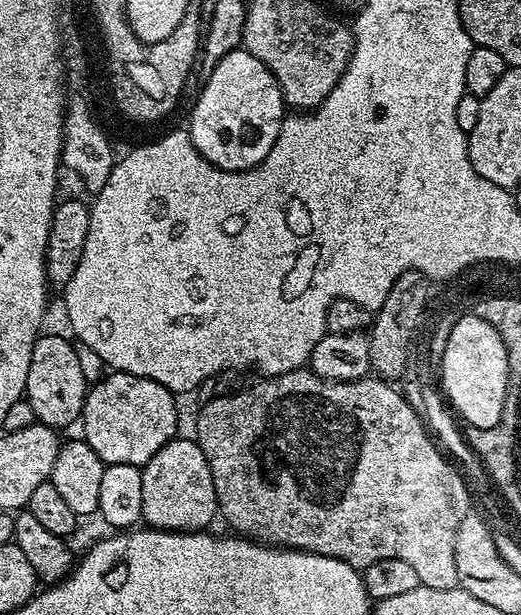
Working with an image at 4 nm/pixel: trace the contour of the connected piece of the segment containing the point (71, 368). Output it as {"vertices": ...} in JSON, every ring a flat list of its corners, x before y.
{"vertices":[[64,336,36,337,34,354,30,354,30,374,26,374,24,391,28,404,34,410,37,421,48,428,63,430,79,421,84,415,84,399,88,397,90,384,82,376,76,344]]}

